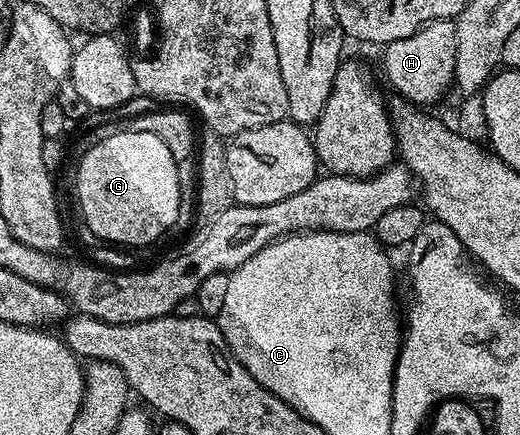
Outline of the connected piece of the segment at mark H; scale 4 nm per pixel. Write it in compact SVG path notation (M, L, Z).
M453 21L428 22L412 36L404 36L404 40L385 43L384 50L386 55L382 58L382 66L386 69L386 78L406 97L403 99L407 103L438 102L452 90L456 72L456 32Z

